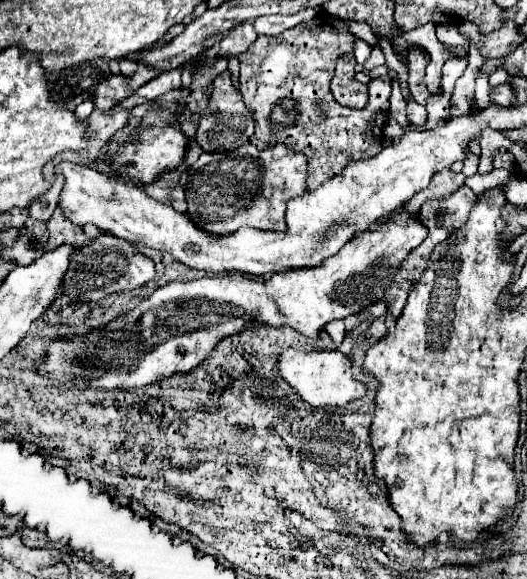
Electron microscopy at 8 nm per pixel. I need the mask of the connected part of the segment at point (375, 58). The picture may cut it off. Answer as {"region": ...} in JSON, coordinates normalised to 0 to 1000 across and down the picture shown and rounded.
{"region":[[[717,78],[704,79],[704,83],[702,100],[698,100],[691,109],[691,119],[700,123],[704,123],[712,114],[727,112],[732,107],[727,88]]]}

